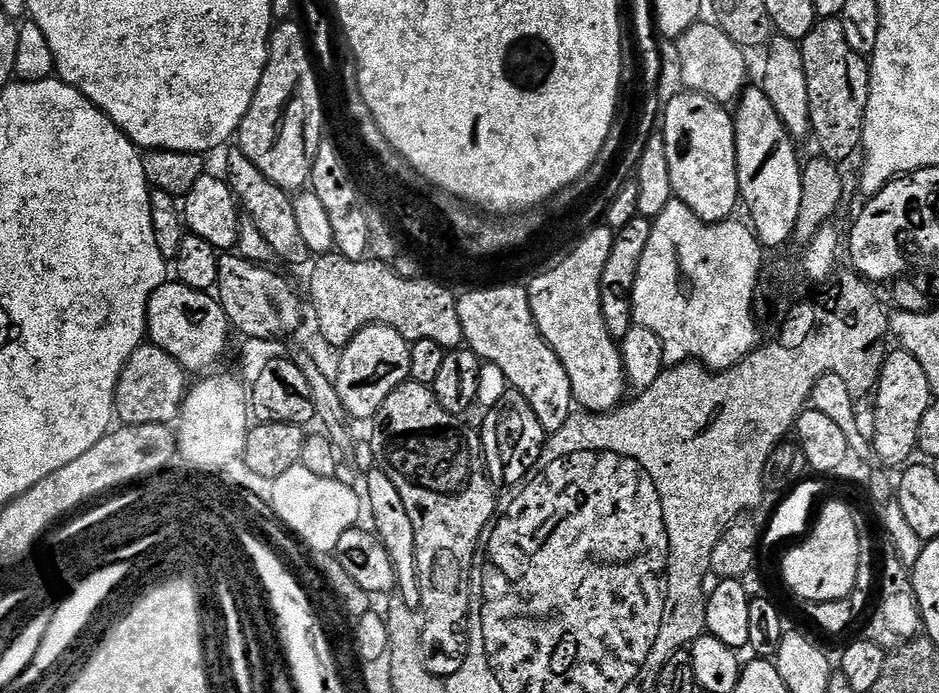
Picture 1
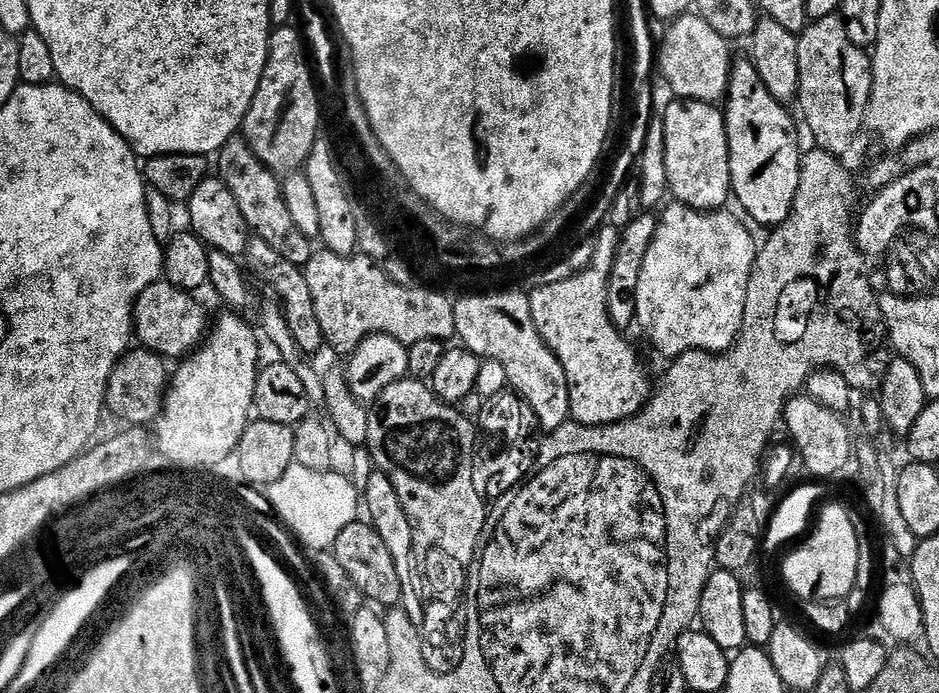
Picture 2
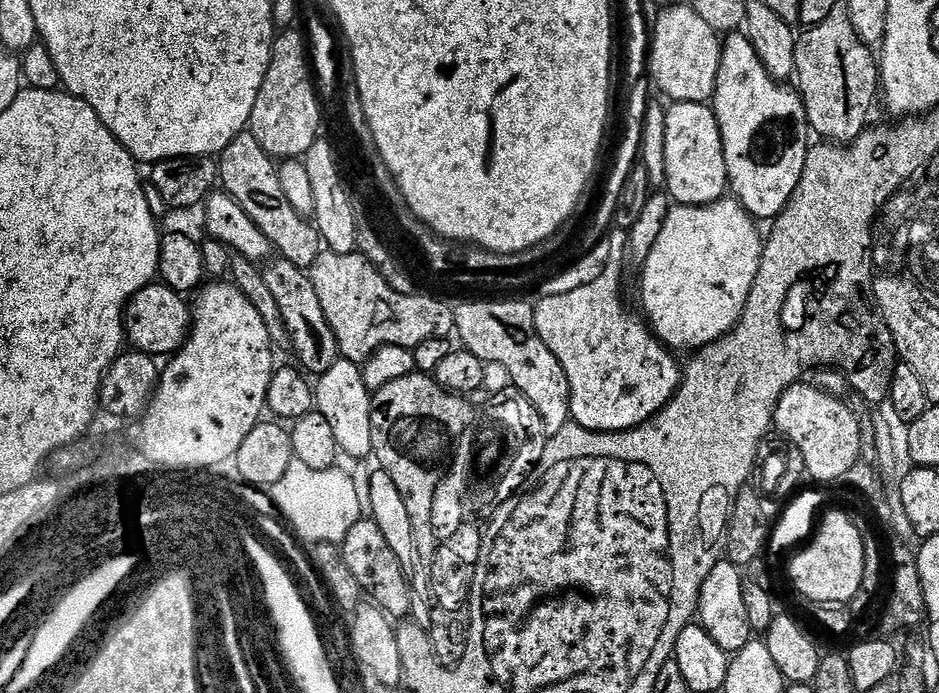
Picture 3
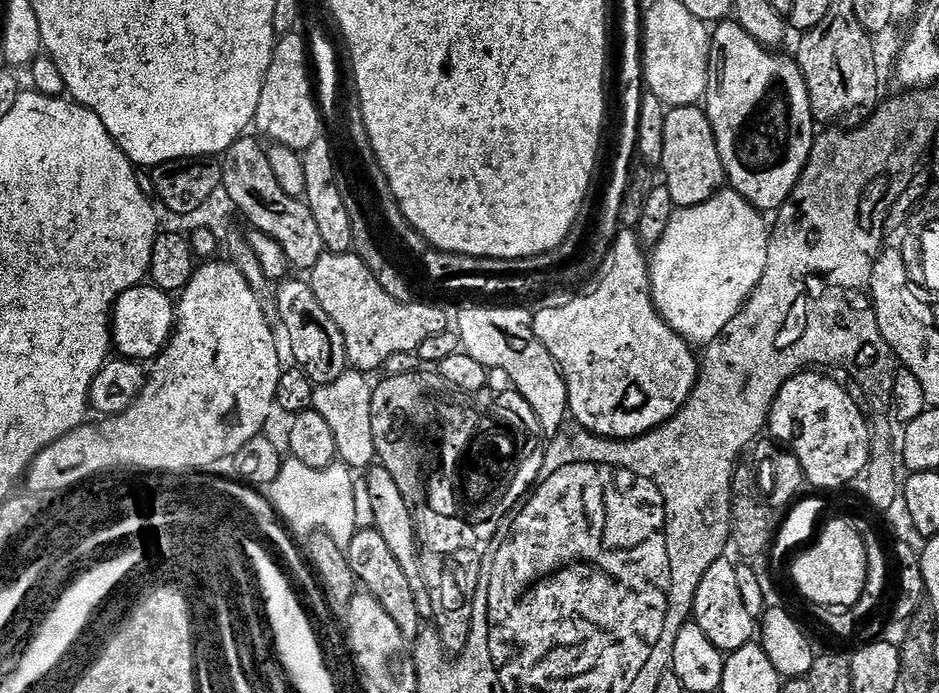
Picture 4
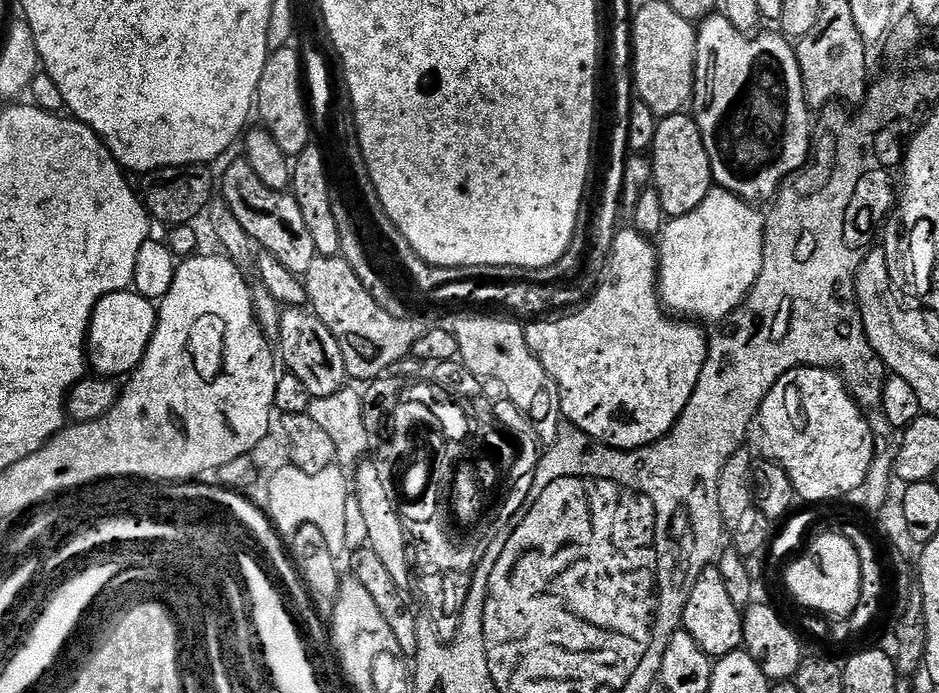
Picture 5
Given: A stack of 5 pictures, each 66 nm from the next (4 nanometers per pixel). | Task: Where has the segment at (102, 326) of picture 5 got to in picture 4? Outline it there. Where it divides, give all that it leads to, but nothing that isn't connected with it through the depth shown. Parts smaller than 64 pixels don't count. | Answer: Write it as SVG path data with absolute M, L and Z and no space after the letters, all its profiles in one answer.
M141 282L135 288L126 290L116 299L116 306L112 310L112 342L115 351L121 352L121 357L137 362L155 361L156 357L164 351L164 346L172 337L172 330L176 326L176 304L173 297L162 289L148 282Z

